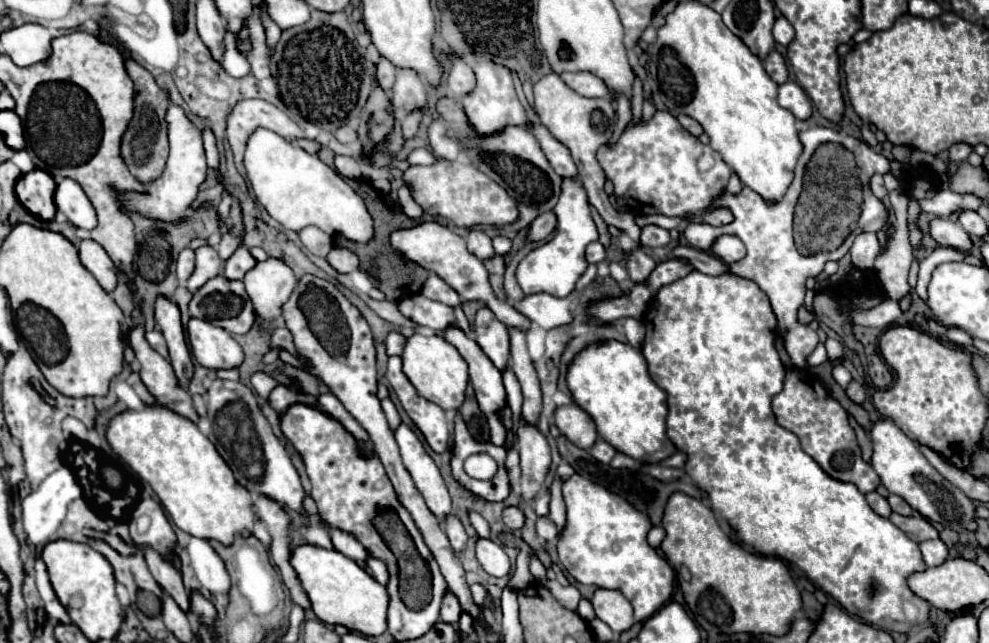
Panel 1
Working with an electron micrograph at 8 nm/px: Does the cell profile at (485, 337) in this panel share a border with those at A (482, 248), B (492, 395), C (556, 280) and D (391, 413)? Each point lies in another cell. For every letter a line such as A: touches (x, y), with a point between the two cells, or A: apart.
A: apart
B: touches (486, 354)
C: apart
D: apart

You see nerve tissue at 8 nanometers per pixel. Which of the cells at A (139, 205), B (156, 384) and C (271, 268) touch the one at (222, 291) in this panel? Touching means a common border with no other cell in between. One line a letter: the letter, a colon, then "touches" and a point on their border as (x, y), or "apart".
A: apart
B: apart
C: touches (249, 296)

